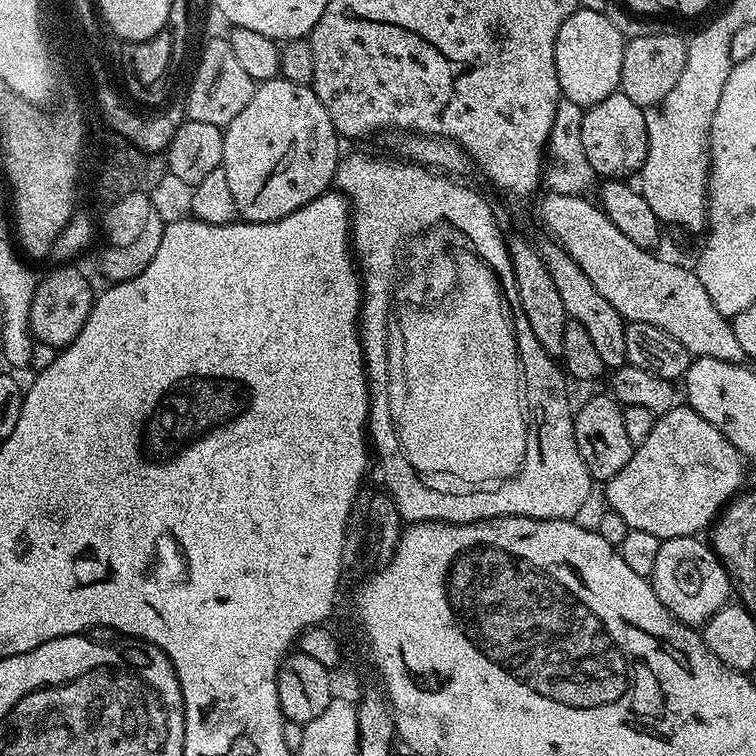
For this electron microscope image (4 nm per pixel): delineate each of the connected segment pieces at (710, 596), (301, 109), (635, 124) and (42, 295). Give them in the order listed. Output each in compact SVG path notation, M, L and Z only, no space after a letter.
M696 536L661 540L650 583L662 606L666 606L674 618L689 626L703 626L719 608L729 603L733 595L732 581L728 579L716 553Z
M283 78L257 83L256 93L252 95L250 102L246 102L246 107L229 124L225 124L223 130L222 167L226 178L230 182L230 191L234 193L236 215L241 221L250 224L265 224L266 222L281 220L290 214L294 214L294 210L306 206L311 200L318 198L323 192L329 191L333 187L336 178L336 167L342 159L342 151L340 152L340 143L342 143L342 140L337 133L334 122L330 122L330 114L326 114L326 106L322 106L322 102L318 102L318 94L314 94L311 86L299 84L298 82L290 82Z
M619 90L585 111L580 137L586 159L597 177L628 178L631 172L632 175L639 173L640 167L646 162L648 149L644 114L645 109L630 102L630 98Z
M74 264L53 267L36 285L34 301L31 302L31 326L29 331L42 344L64 348L76 340L95 304L95 291L85 274Z

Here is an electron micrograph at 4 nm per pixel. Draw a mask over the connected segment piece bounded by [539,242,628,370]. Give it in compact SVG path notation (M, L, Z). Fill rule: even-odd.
M547 243L539 245L540 257L542 262L546 262L546 270L550 270L550 278L554 278L554 287L558 290L558 295L562 297L562 306L566 306L566 314L569 318L582 322L582 326L586 326L586 331L590 333L594 347L602 357L605 369L615 370L622 367L628 363L624 317L618 314L618 310L614 310L614 306L610 306L610 302L606 302L606 298L602 298L602 294L598 294L594 282L590 282L590 278L586 278L582 266L578 266L578 262L574 262L574 258L570 258L570 254L566 254L566 250L561 244Z

